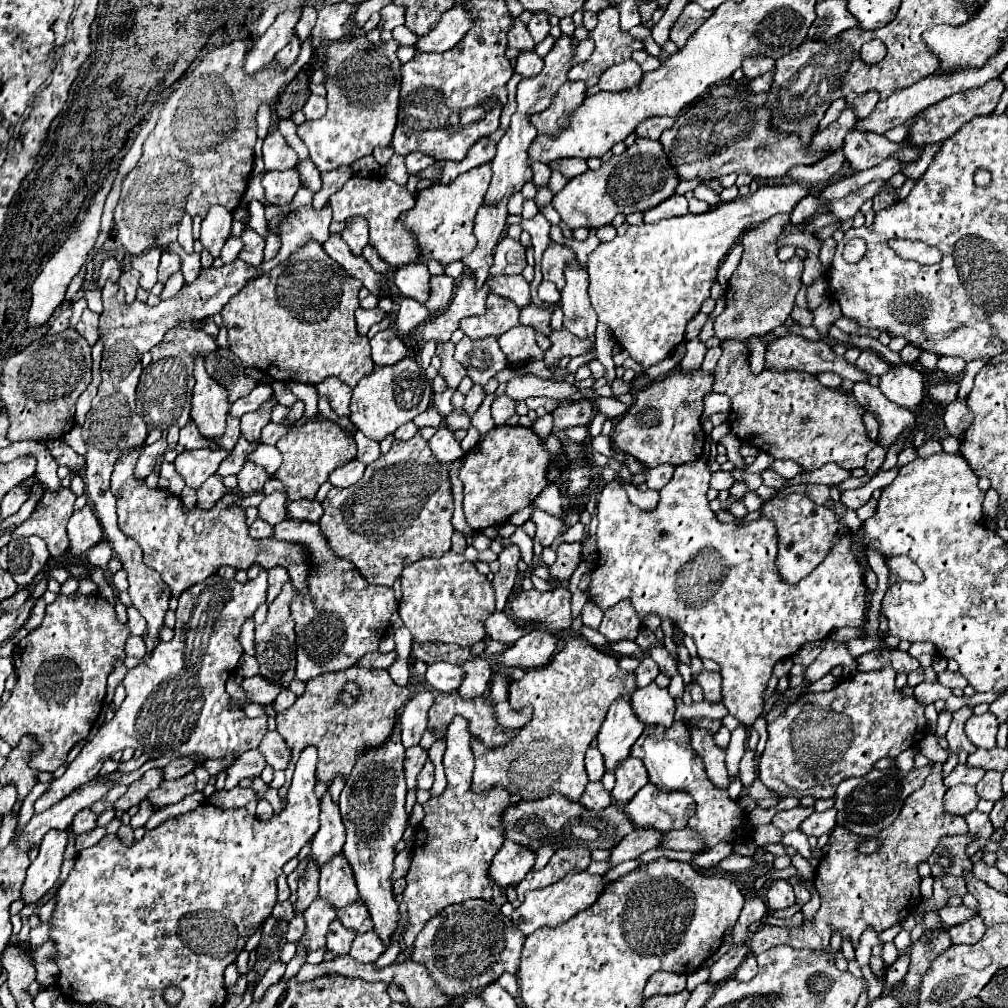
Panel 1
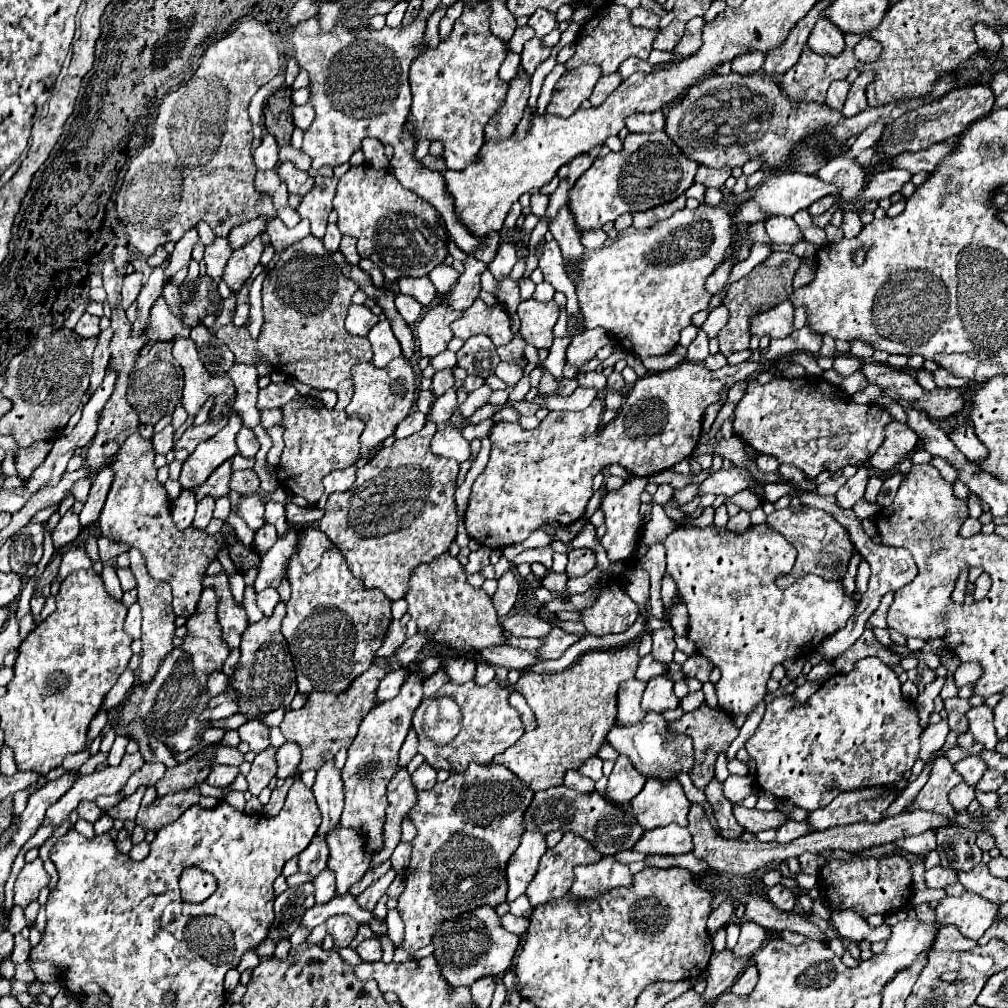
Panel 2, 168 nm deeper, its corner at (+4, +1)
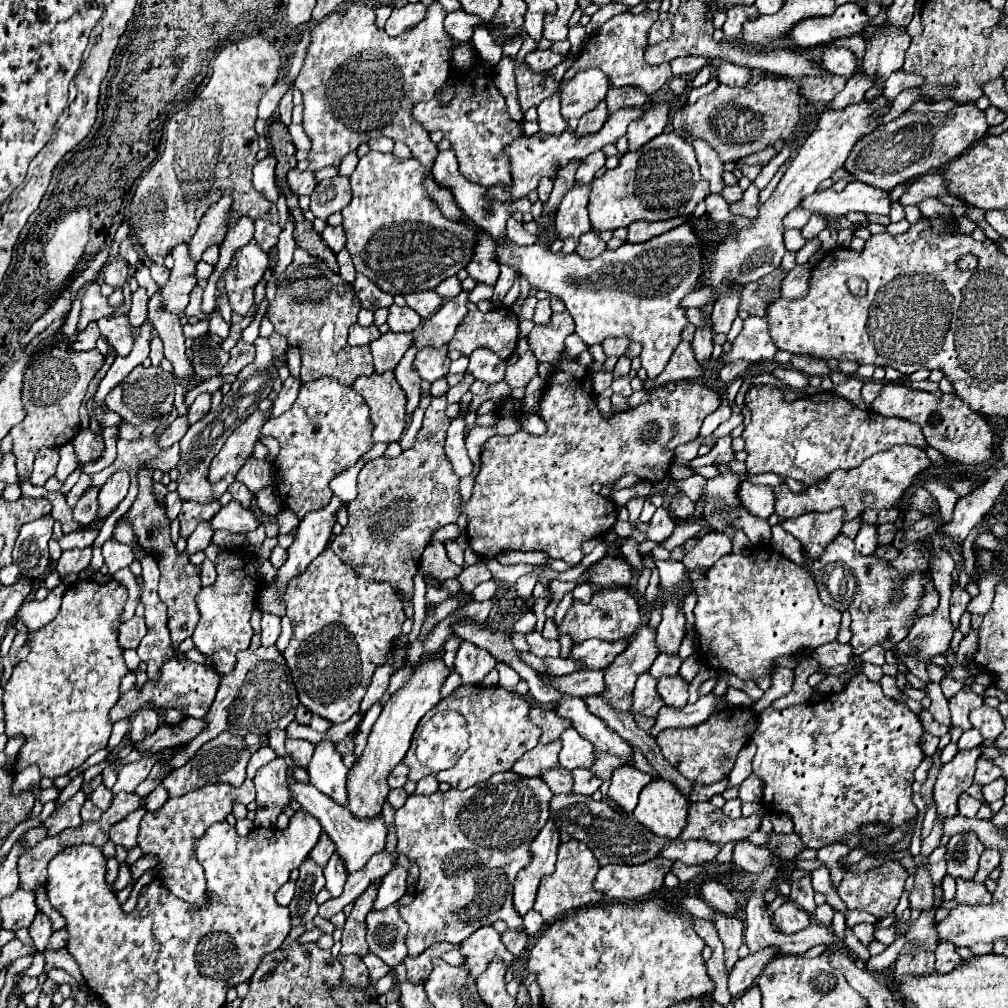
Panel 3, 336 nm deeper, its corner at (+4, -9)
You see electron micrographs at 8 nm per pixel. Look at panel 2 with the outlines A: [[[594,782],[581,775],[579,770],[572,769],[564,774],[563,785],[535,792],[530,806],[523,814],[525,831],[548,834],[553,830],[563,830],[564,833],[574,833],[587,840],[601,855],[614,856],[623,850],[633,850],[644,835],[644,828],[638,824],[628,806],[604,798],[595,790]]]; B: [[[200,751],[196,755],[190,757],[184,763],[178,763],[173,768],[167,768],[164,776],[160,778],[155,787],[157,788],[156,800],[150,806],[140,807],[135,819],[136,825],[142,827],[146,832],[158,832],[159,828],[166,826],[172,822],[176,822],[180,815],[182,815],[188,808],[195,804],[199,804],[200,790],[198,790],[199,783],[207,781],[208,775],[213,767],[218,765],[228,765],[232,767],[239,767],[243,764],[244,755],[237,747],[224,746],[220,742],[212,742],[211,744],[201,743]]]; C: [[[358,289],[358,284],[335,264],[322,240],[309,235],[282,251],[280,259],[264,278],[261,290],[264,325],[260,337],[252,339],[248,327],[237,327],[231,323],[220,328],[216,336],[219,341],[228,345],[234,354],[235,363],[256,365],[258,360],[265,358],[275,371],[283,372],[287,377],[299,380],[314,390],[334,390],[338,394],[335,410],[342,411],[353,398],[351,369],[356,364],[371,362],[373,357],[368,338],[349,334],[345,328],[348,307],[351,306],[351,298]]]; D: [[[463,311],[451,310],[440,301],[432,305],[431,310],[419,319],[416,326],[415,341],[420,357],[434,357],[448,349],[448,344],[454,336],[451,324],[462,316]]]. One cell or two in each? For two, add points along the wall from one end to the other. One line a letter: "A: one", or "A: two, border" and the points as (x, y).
A: two, border (563, 785), (578, 792), (591, 792), (594, 788)
B: two, border (198, 783), (185, 789), (158, 796)
C: one
D: one

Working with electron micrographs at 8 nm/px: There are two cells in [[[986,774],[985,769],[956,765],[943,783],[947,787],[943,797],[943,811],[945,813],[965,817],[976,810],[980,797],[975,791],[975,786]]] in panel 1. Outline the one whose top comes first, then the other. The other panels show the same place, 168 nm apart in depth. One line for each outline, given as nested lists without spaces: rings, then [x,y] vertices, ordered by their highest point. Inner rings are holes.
[[[958,764],[947,777],[943,778],[943,783],[947,788],[961,784],[976,786],[985,774],[985,769]]]
[[[957,785],[947,788],[943,797],[943,811],[945,813],[965,817],[976,810],[980,797],[972,785]]]

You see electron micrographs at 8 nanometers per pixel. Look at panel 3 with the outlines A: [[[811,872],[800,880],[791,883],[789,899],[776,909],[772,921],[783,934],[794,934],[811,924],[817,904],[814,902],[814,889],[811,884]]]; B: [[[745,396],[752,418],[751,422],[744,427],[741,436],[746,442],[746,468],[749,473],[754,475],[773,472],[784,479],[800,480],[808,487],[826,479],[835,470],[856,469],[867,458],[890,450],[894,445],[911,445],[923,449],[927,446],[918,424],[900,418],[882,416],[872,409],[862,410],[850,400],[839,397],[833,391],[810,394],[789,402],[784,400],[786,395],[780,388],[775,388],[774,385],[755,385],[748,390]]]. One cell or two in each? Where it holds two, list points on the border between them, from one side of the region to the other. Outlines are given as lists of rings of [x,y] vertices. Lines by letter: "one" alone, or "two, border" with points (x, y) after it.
A: two, border (788, 899), (800, 906), (812, 917)
B: one

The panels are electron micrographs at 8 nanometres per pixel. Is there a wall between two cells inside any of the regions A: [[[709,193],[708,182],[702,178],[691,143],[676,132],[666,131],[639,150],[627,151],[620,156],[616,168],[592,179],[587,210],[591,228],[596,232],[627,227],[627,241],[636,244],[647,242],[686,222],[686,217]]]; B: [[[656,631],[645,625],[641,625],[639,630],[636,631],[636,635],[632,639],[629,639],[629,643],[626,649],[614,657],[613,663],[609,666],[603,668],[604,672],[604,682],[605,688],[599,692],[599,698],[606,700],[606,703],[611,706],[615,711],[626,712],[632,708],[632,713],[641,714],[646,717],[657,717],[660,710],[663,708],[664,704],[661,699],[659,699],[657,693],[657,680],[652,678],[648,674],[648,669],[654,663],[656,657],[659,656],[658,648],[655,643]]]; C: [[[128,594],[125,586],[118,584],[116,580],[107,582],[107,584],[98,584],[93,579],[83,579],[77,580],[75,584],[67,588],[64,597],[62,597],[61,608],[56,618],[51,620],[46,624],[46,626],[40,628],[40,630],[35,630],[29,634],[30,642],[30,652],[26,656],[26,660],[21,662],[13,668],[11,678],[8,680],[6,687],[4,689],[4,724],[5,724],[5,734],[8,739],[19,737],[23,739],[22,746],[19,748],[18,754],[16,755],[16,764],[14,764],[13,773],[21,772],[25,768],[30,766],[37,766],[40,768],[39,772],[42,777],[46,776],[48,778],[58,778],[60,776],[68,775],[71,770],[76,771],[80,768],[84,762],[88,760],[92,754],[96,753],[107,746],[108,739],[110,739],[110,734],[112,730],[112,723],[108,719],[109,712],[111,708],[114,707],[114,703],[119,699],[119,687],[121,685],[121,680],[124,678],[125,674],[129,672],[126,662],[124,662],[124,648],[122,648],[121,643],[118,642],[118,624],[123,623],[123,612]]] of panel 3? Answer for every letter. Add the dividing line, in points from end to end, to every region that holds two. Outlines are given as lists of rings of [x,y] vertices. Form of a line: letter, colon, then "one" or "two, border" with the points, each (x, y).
A: two, border (685, 217), (680, 215), (660, 220), (637, 220), (627, 227)
B: two, border (646, 672), (644, 671), (633, 685), (630, 693), (631, 707)
C: one

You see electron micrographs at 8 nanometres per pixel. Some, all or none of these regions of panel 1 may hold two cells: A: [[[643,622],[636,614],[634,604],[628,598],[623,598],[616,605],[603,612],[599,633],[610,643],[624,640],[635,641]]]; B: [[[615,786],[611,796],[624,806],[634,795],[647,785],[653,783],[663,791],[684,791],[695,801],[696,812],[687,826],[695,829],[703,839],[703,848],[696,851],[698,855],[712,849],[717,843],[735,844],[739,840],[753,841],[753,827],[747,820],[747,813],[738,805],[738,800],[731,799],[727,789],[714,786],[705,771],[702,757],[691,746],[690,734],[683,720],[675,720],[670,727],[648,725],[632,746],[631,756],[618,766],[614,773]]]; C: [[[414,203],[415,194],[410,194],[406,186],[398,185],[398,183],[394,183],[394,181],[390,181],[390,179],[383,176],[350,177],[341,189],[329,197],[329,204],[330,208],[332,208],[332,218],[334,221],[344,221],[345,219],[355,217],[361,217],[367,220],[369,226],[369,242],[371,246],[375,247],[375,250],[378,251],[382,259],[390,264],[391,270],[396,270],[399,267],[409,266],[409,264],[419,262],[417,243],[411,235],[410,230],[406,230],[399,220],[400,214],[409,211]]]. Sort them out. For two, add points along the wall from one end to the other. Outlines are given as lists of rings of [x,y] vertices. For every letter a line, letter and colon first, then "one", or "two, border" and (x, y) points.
A: one
B: two, border (631, 756), (641, 760), (649, 781)
C: one

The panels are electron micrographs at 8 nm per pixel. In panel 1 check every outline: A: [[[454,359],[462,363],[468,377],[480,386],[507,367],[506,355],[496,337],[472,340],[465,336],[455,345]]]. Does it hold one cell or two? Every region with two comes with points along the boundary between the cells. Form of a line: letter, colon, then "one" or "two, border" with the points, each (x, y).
A: one

